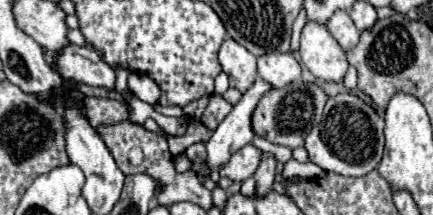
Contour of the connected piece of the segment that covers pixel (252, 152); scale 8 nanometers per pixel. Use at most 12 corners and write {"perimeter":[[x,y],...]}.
{"perimeter":[[248,143],[220,175],[244,181],[256,173],[262,151]]}

